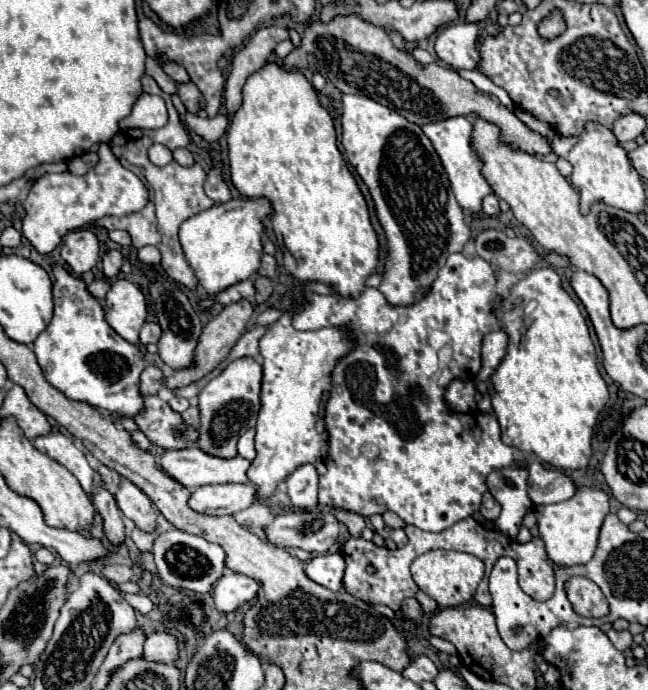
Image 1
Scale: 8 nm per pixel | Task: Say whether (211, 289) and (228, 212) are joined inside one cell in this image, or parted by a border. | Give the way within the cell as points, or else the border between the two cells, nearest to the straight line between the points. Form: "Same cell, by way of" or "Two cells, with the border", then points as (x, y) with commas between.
Same cell, by way of (209, 251)

